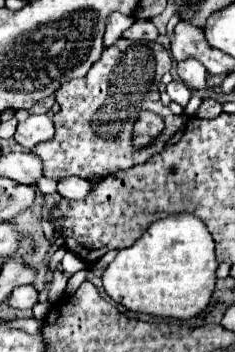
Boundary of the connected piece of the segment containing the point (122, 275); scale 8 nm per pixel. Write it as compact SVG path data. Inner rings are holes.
M183 212L179 216L167 216L155 220L133 246L119 250L115 260L103 270L101 276L103 288L115 302L123 304L127 310L177 318L177 320L189 320L201 314L209 306L209 300L213 296L215 282L217 282L217 266L219 266L213 248L215 248L213 238L207 232L207 226L197 216Z

